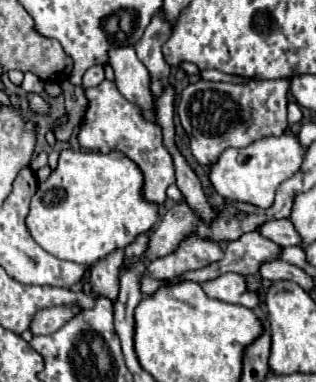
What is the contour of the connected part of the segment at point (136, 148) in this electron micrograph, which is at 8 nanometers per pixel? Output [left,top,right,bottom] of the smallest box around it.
[78,79,176,205]

